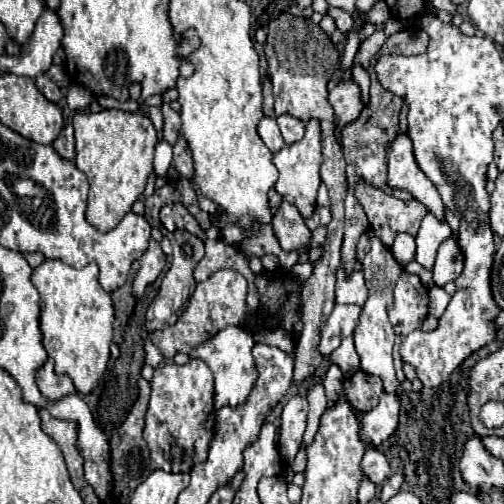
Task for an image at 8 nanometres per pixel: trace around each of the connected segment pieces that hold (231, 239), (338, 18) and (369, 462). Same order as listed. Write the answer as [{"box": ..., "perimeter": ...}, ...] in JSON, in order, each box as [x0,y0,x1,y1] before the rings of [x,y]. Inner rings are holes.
[{"box":[221,225,243,245],"perimeter":[[[228,225],[221,230],[223,240],[231,245],[237,244],[243,239],[243,231],[236,225]]]},{"box":[327,10,355,34],"perimeter":[[[329,10],[327,12],[333,20],[335,20],[335,24],[337,24],[337,28],[343,32],[343,34],[347,34],[353,26],[355,26],[355,20],[353,20],[353,16],[349,14],[349,12],[345,12],[345,10]]]},{"box":[361,449,391,486],"perimeter":[[[374,449],[366,450],[363,460],[361,461],[361,469],[363,469],[364,474],[367,474],[367,478],[369,478],[375,486],[381,486],[381,484],[391,476],[389,462],[385,455]]]}]

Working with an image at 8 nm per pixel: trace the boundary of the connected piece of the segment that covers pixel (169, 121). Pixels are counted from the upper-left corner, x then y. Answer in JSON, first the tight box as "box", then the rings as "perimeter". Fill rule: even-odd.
{"box":[161,104,181,144],"perimeter":[[[163,104],[161,112],[163,112],[163,122],[165,122],[165,126],[163,126],[163,138],[169,144],[175,144],[175,140],[179,136],[179,128],[181,128],[181,118],[179,118],[179,114],[169,104]]]}

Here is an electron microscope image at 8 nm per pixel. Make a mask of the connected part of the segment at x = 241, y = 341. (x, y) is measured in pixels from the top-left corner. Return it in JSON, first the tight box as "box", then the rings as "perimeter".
{"box":[191,326,255,406],"perimeter":[[[227,326],[225,330],[217,332],[203,344],[199,344],[195,350],[191,350],[191,358],[201,358],[215,376],[215,406],[239,406],[245,402],[247,394],[251,392],[251,386],[255,384],[255,364],[251,358],[251,346],[253,336],[237,326]]]}

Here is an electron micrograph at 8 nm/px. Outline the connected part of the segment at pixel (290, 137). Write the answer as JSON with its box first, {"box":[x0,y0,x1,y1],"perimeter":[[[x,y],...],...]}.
{"box":[277,114,305,144],"perimeter":[[[289,114],[279,116],[277,118],[277,124],[281,128],[281,134],[283,134],[285,144],[293,144],[293,142],[301,140],[303,134],[305,134],[305,122],[301,122],[301,120],[297,120],[297,118],[289,116]]]}

